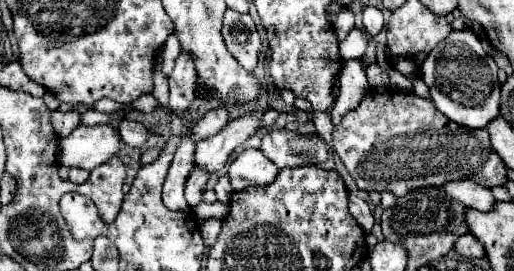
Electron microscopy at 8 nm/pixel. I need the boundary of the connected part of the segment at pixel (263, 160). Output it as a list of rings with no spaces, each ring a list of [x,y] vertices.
[[[244,150],[242,154],[238,154],[238,158],[232,162],[228,176],[230,176],[230,184],[232,188],[244,190],[246,186],[266,186],[272,184],[278,176],[280,168],[274,166],[274,162],[270,162],[260,150]]]

